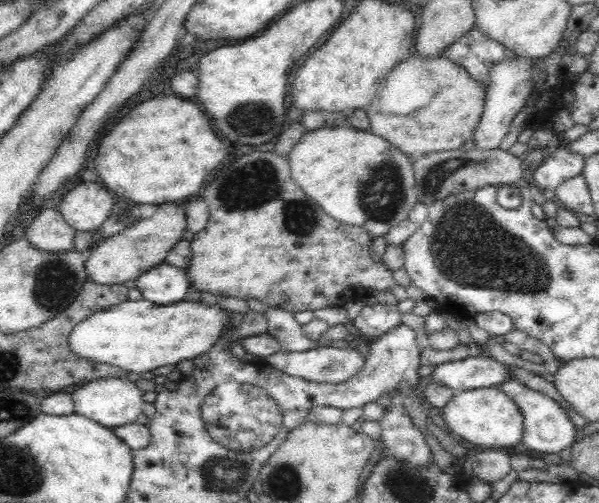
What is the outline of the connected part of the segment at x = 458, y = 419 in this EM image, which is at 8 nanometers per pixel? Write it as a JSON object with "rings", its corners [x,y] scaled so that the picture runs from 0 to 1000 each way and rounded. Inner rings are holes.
{"rings":[[[833,769],[760,777],[756,791],[740,809],[738,841],[755,865],[783,881],[785,889],[806,885],[811,891],[860,889],[871,877],[875,833],[870,815]]]}

